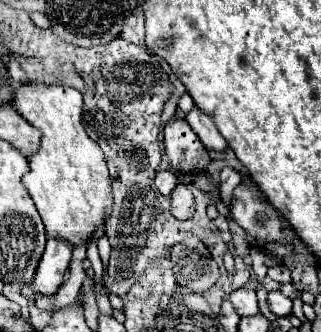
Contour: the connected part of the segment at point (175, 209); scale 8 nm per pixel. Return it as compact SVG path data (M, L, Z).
M178 184L172 192L172 214L178 220L188 220L188 218L192 218L194 210L196 210L196 204L194 204L194 196L192 196L190 188Z

